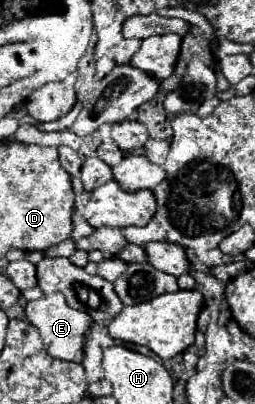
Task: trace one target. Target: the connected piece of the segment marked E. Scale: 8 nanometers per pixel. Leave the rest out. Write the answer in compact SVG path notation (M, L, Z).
M59 292L55 294L45 294L33 302L27 302L25 306L25 318L39 330L39 336L43 340L43 350L51 354L53 358L59 360L71 360L79 362L81 360L81 344L83 344L83 334L87 326L91 324L91 316L83 310L71 308Z

